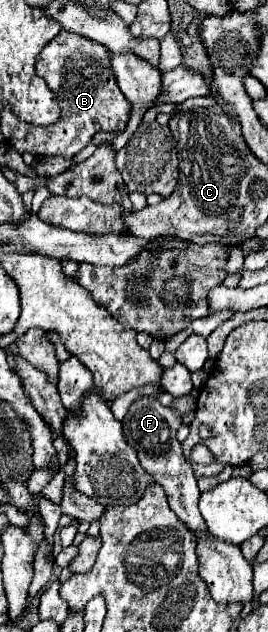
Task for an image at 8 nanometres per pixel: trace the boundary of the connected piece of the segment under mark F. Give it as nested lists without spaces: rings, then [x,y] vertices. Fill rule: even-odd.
[[[139,397],[131,403],[129,413],[123,417],[123,435],[131,447],[137,449],[139,461],[149,471],[157,483],[163,487],[167,495],[169,507],[175,511],[175,515],[195,533],[207,533],[207,525],[197,509],[197,499],[199,499],[199,487],[193,475],[191,465],[183,457],[181,443],[177,441],[177,429],[181,425],[181,417],[177,417],[169,407],[163,407],[157,399],[153,397]]]

